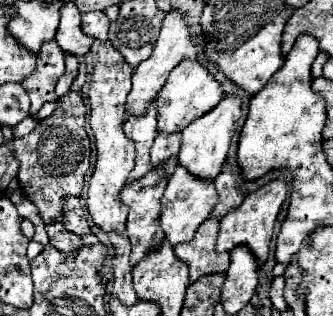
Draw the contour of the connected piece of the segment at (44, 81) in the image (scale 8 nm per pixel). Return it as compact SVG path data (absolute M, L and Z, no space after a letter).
M54 40L46 42L36 54L36 70L24 78L22 86L30 96L30 114L36 114L46 102L56 102L58 96L54 86L58 78L64 74L64 54L58 52L58 44Z

